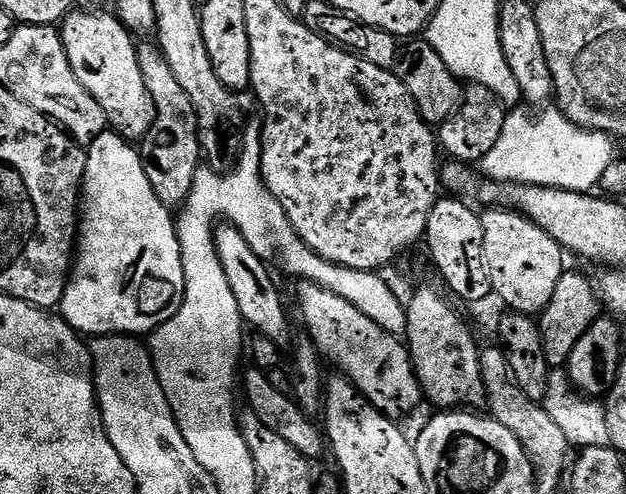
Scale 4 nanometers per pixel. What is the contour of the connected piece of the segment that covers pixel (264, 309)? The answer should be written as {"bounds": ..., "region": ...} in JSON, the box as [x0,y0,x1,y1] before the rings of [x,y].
{"bounds":[214,225,288,345],"region":[[[220,225],[214,231],[216,252],[222,261],[222,273],[226,273],[226,281],[230,281],[230,293],[234,293],[234,301],[238,301],[240,318],[253,328],[253,332],[270,337],[277,345],[283,344],[288,335],[288,315],[284,312],[284,299],[272,280],[269,264],[250,249],[250,245],[242,237],[237,227]]]}

